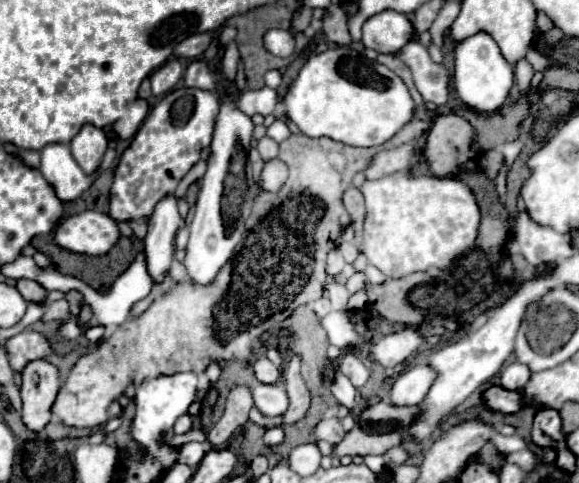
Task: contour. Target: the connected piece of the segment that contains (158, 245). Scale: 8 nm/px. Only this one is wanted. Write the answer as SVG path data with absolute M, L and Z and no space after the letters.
M170 195L156 205L154 215L148 221L148 233L144 237L146 269L150 271L150 279L154 285L162 283L170 273L170 265L174 261L172 241L178 227L180 227L178 203L174 195Z

